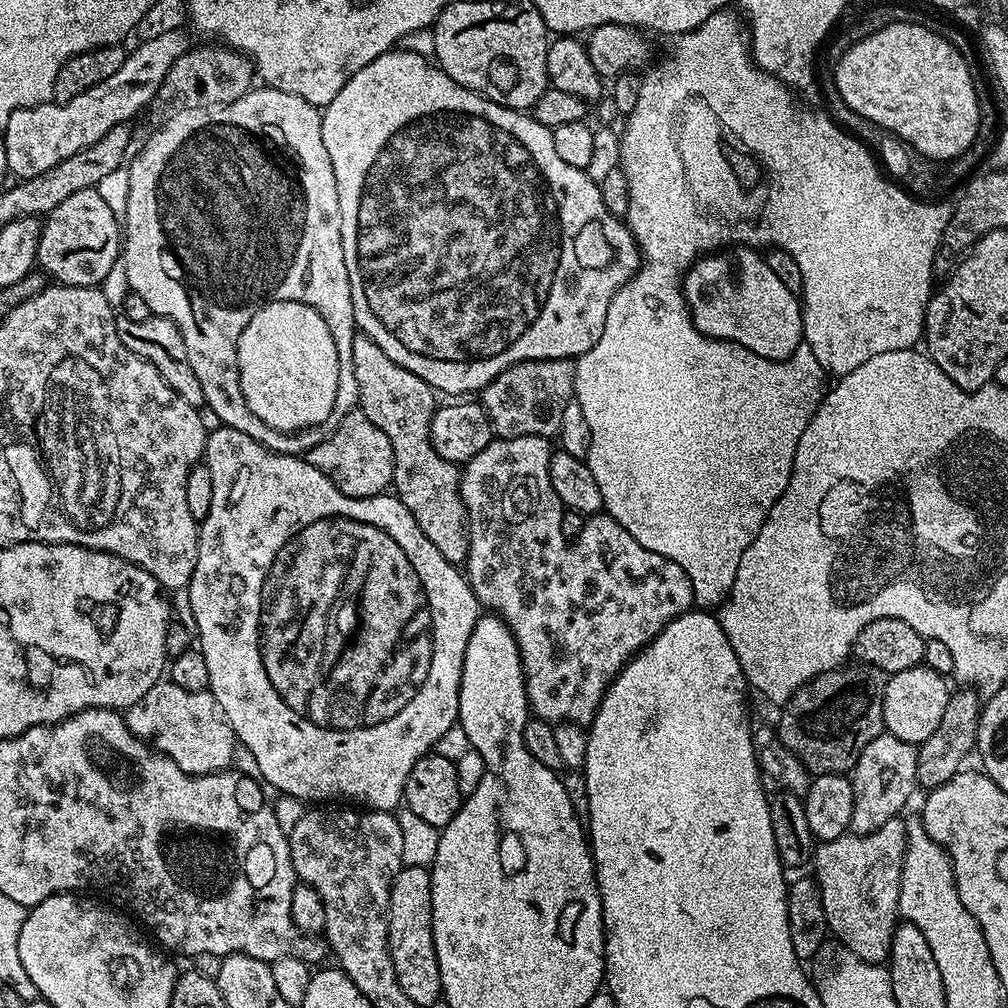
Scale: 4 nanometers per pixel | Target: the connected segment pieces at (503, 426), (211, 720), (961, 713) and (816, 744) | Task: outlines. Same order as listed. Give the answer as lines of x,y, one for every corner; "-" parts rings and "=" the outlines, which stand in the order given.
568,359
524,360
512,364
495,376
480,393
480,403
491,420
492,431
499,438
557,437
563,411
574,398
576,365
=
162,678
126,710
126,719
129,730
138,739
150,742
151,747
170,757
186,774
205,776
233,767
238,741
211,691
184,690
170,678
=
964,686
961,692
953,691
946,702
946,711
942,713
942,722
926,738
926,742
919,745
916,757
918,758
918,774
916,783
921,789
931,790
942,786
956,773
965,767
964,759
973,755
976,746
976,735
980,725
980,713
982,711
982,700
973,689
=
852,662
849,668
841,666
823,672
803,684
783,705
784,713
780,716
780,724
778,723
781,742
808,767
813,777
851,773
852,767
858,762
858,754
862,754
862,750
885,731
882,714
885,683
886,673
873,664

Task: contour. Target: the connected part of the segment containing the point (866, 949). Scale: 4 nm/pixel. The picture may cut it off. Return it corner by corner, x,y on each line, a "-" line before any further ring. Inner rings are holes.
903,819
885,822
865,836
845,834
833,840
823,841
810,857
811,867
816,867
814,879
820,888
828,932
844,943
843,947
859,960
871,964
884,964
890,954
892,935
898,923
898,894
902,882
902,866
908,845
908,826

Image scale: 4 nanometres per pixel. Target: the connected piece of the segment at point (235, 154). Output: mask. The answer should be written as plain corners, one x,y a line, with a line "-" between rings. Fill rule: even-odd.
256,86
246,94
242,94
242,98
229,104
219,104
209,108
186,108
171,113
167,117
169,120
145,142
144,149
137,156
135,153
127,165
130,192
122,226
122,261
131,291
137,292
145,300
153,316
164,316
170,322
174,322
174,326
178,326
182,334
182,342
186,342
190,367
193,368
194,375
202,385
207,411
212,411
220,419
217,421
223,427
242,430
242,434
250,434
254,442
266,446
271,452
300,454
305,451
306,444
299,440
299,435
268,428
266,422
251,412
246,398
243,397
239,382
239,339
247,323
264,304
274,303
276,300
293,300
313,307
325,319
338,352
337,397
334,398
333,406
335,419
339,421
346,418
346,414
357,411
360,402
352,361
352,343
358,334
354,318
354,302
350,294
350,278
346,274
346,258
342,254
342,214
338,210
338,186
334,182
334,166
330,166
330,154
326,154
326,142
322,142
321,115
321,109
317,105
306,102
298,94
286,94
286,90

